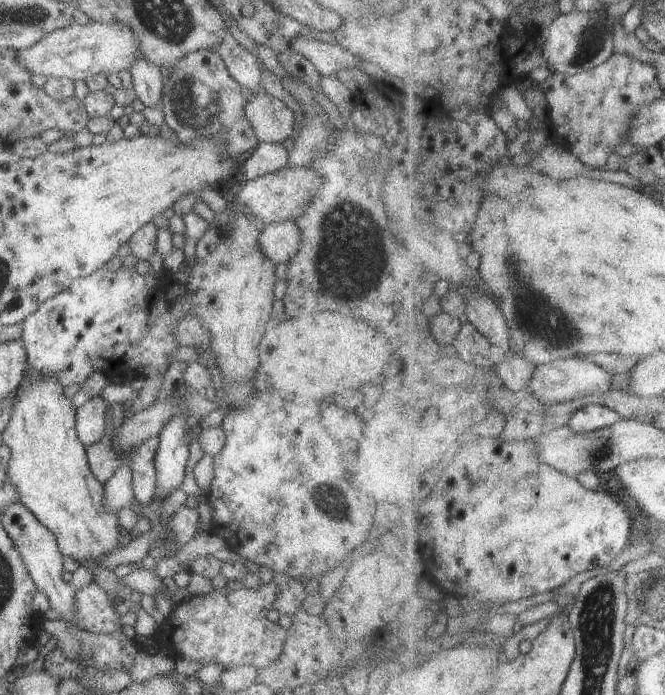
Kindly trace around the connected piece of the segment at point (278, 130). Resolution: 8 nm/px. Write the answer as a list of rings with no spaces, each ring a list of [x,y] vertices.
[[[269,93],[255,94],[254,98],[244,106],[248,122],[253,128],[255,138],[260,143],[283,144],[285,140],[293,140],[293,147],[297,138],[293,139],[295,128],[295,114],[284,101]]]

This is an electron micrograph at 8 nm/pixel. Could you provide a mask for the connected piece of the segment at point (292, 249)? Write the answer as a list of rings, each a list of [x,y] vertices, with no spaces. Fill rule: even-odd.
[[[288,220],[274,224],[265,224],[264,230],[258,238],[258,248],[264,258],[274,264],[289,264],[298,254],[300,243],[300,228],[296,228],[295,220]]]

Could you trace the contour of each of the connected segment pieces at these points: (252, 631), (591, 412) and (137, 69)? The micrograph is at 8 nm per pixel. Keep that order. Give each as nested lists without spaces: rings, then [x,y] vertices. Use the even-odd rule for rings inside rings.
[[[273,581],[255,589],[214,587],[206,595],[190,595],[176,603],[172,616],[165,618],[159,633],[160,645],[175,660],[192,658],[200,664],[220,664],[225,669],[253,666],[262,670],[280,656],[286,640],[287,630],[267,617],[278,593]]]
[[[591,404],[576,411],[568,423],[576,432],[589,433],[618,424],[622,416],[608,404]]]
[[[138,60],[130,71],[136,97],[149,108],[161,108],[164,77],[160,69],[148,61]]]

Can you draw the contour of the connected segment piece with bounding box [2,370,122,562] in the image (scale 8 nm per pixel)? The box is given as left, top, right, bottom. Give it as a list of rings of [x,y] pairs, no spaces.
[[[26,370],[17,390],[10,422],[2,436],[12,452],[7,462],[8,478],[18,501],[48,528],[64,556],[76,562],[100,560],[119,546],[122,528],[118,516],[102,504],[103,484],[90,471],[85,446],[76,434],[77,410],[64,396],[64,386],[56,376],[28,374]]]

